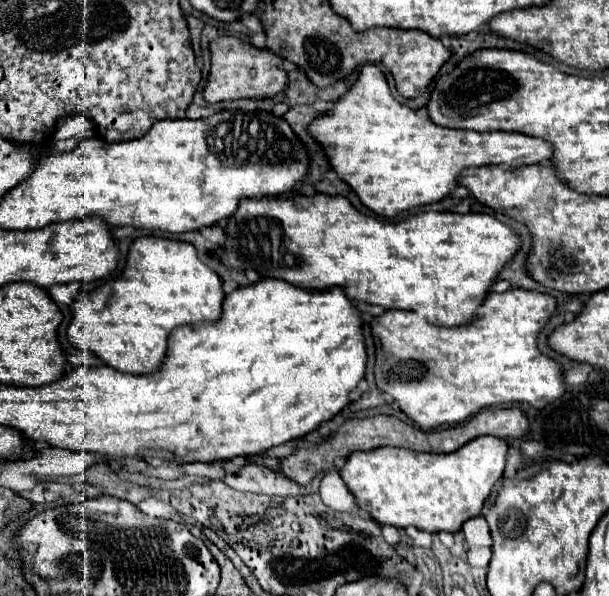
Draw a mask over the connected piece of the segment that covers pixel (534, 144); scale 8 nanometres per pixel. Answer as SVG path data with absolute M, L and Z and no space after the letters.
M374 64L360 68L358 80L348 92L344 92L330 110L314 118L308 126L308 134L322 146L328 166L344 180L360 198L360 202L380 216L396 216L408 208L432 204L442 200L452 188L456 188L456 176L470 166L526 166L552 158L552 148L540 138L532 138L518 132L474 132L474 130L450 130L432 124L428 118L418 118L410 108L396 102L388 90L384 74Z

